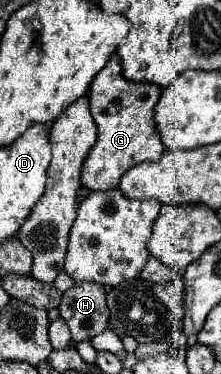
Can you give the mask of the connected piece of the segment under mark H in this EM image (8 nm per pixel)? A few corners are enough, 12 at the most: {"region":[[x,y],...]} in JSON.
{"region":[[76,283],[58,309],[72,341],[92,339],[108,325],[100,283]]}

